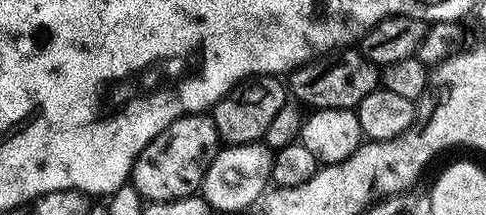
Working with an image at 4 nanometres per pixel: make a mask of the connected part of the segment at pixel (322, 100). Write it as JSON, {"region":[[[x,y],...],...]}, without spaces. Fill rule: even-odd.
{"region":[[[349,47],[343,51],[333,51],[317,57],[315,61],[308,61],[305,65],[291,70],[286,77],[286,88],[289,94],[304,107],[355,109],[362,103],[362,99],[366,99],[366,95],[370,95],[370,91],[378,88],[381,81],[381,70],[365,59],[359,48]]]}

